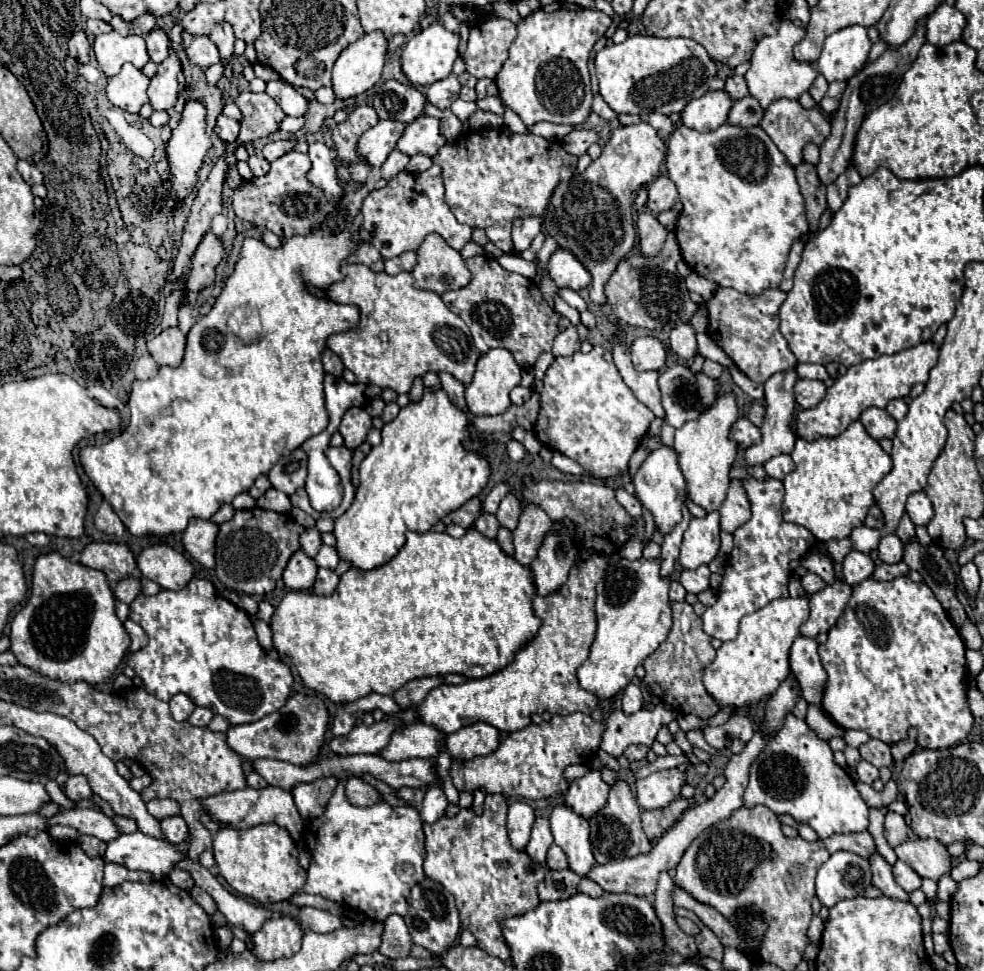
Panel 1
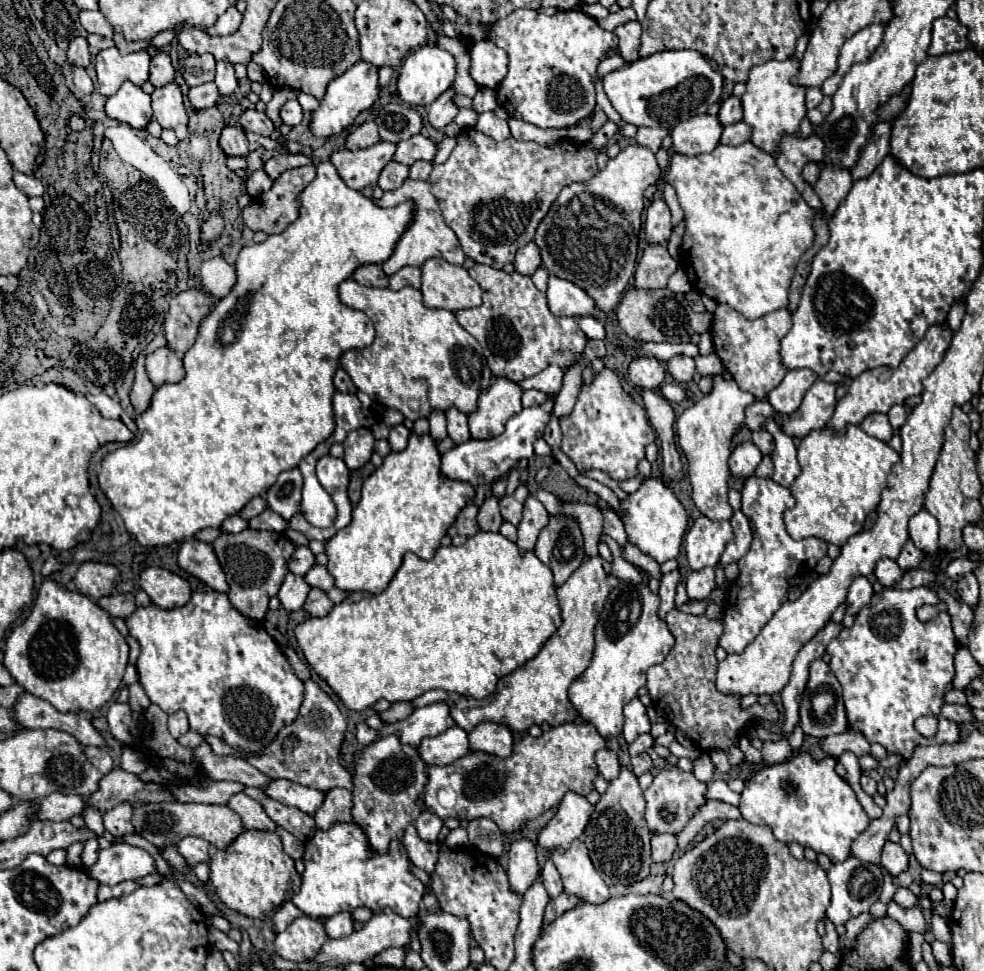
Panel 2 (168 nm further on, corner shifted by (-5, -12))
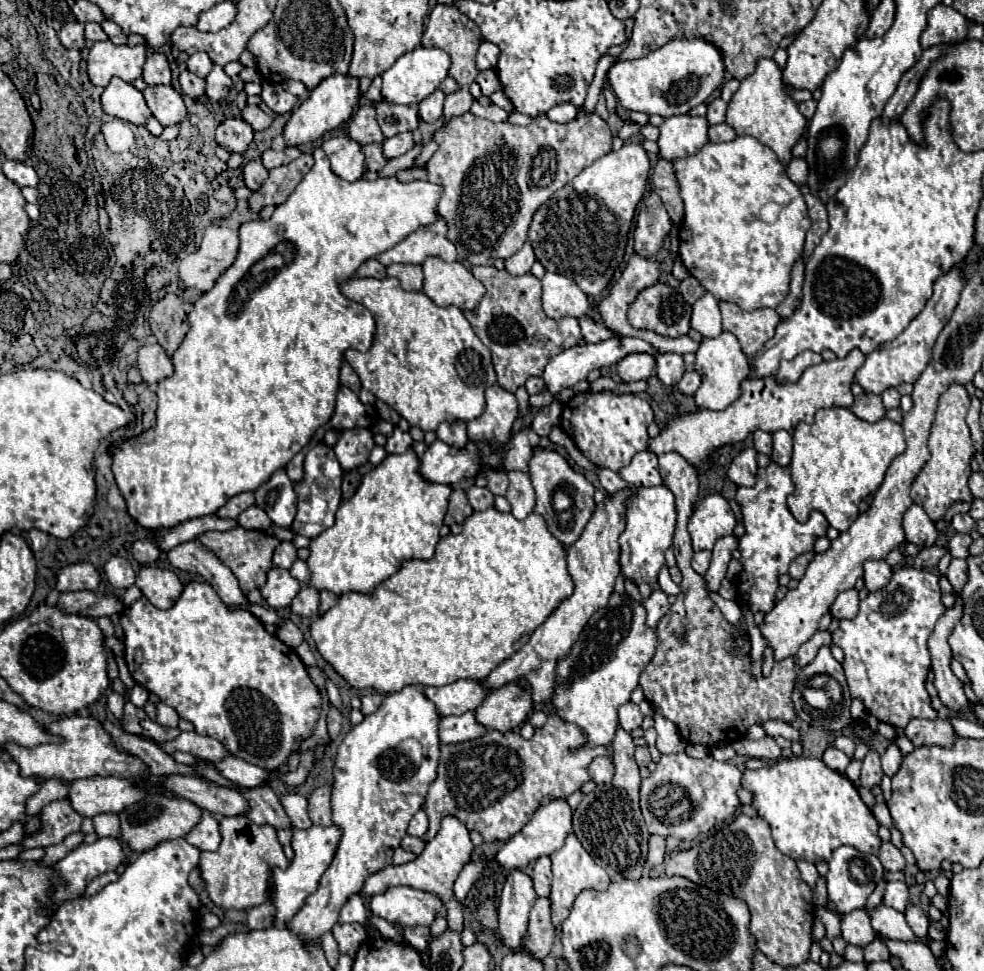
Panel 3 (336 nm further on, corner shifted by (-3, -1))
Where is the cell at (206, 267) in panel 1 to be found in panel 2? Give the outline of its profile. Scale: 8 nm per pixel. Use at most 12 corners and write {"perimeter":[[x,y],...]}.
{"perimeter":[[175,295],[165,317],[167,347],[183,355],[197,337],[211,297]]}

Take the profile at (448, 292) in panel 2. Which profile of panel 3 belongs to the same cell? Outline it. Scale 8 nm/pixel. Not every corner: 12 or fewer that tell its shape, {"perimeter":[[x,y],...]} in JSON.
{"perimeter":[[423,262],[423,292],[437,306],[471,310],[485,286],[461,262]]}

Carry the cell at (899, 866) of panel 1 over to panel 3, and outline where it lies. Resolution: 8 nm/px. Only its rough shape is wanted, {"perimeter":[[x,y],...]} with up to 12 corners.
{"perimeter":[[889,882],[883,904],[903,912],[909,902],[905,882]]}

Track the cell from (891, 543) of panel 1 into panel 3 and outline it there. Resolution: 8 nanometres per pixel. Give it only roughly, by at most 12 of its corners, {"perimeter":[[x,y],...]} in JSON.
{"perimeter":[[867,560],[867,590],[887,586],[893,568],[885,560]]}

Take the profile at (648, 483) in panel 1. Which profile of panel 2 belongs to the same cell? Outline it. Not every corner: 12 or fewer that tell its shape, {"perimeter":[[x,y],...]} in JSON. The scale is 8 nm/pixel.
{"perimeter":[[659,479],[621,499],[629,543],[677,557],[687,513]]}

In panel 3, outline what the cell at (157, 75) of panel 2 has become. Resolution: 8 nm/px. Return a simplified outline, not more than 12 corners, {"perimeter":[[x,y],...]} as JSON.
{"perimeter":[[151,50],[143,66],[147,84],[171,84],[163,52]]}

